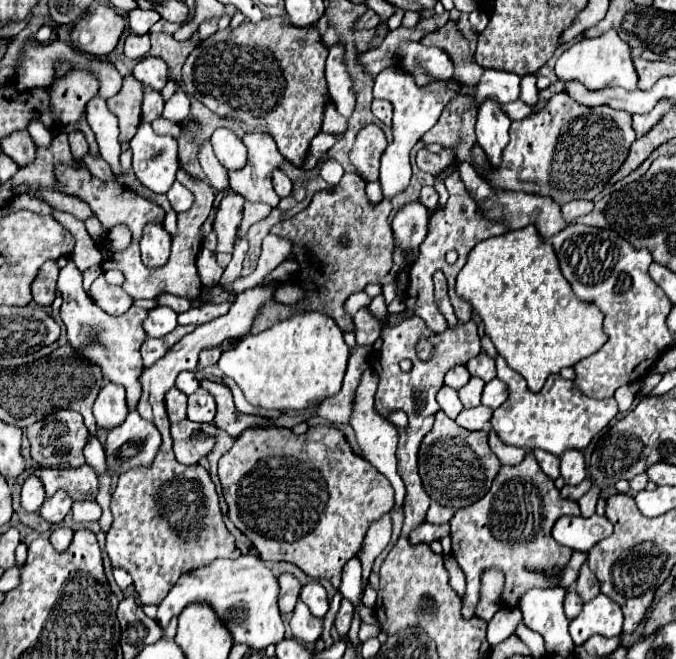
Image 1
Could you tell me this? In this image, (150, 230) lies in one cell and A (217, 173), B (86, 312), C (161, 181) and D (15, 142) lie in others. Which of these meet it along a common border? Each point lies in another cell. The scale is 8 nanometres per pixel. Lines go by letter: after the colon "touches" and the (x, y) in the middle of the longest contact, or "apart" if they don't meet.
A: apart
B: apart
C: apart
D: apart

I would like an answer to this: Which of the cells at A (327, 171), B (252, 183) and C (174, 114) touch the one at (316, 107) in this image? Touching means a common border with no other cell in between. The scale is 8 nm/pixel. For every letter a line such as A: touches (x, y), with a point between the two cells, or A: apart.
A: apart
B: touches (272, 139)
C: touches (184, 90)

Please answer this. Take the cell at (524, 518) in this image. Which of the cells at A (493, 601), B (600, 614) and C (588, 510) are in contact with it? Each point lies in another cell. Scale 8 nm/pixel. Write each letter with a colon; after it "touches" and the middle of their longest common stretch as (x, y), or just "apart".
A: touches (479, 585)
B: apart
C: touches (578, 507)

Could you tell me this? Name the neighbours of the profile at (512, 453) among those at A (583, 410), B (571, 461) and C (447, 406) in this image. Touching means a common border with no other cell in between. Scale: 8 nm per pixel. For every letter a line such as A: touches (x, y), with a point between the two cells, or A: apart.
A: touches (504, 441)
B: apart
C: apart

